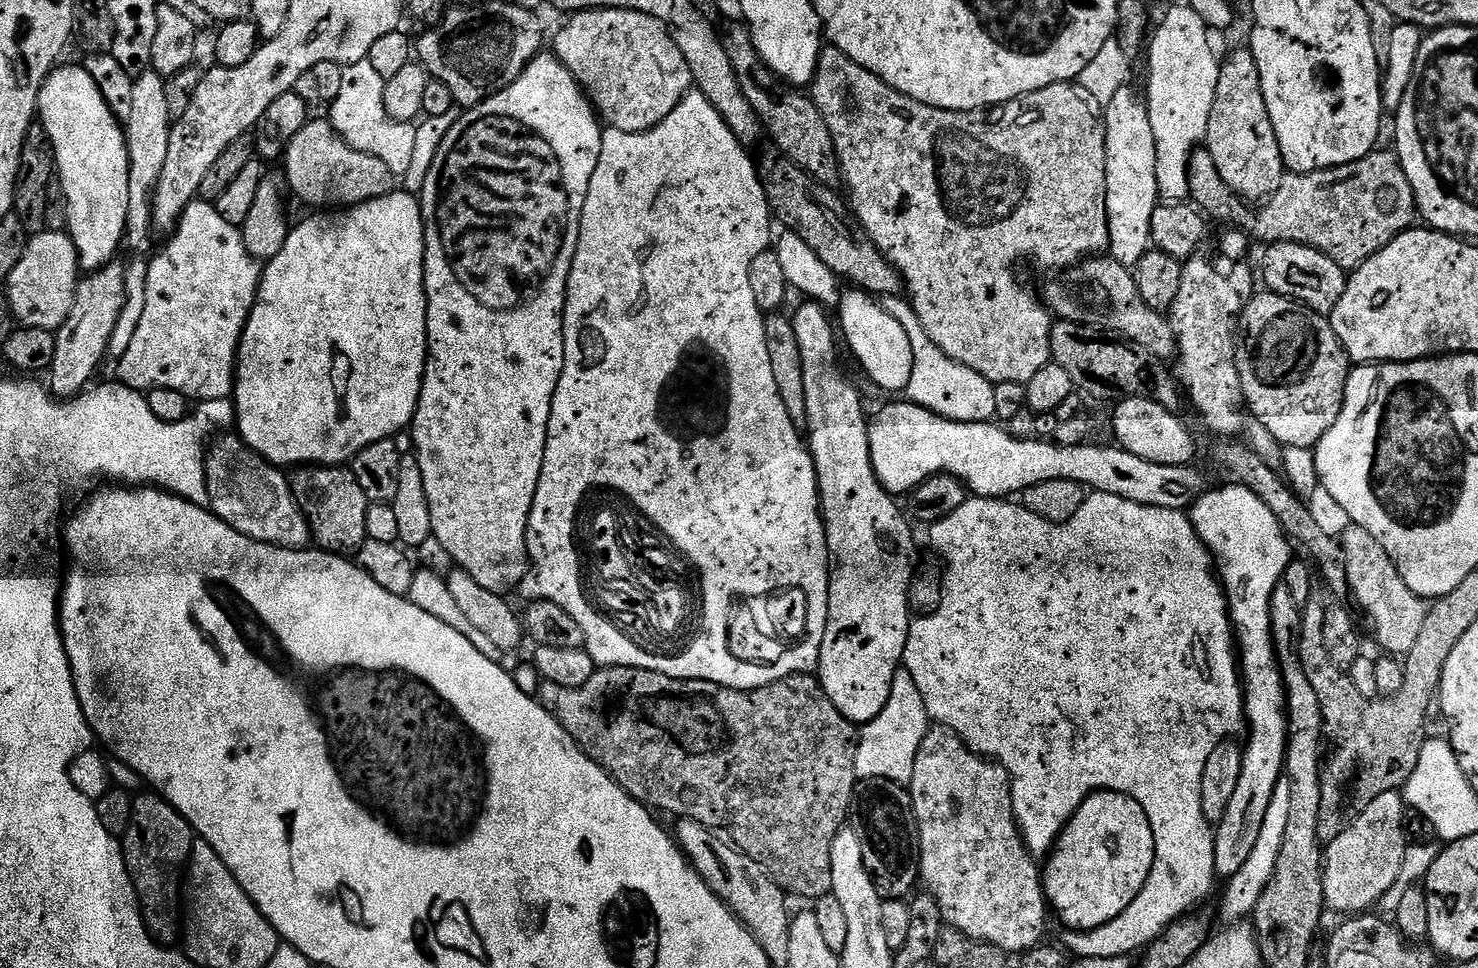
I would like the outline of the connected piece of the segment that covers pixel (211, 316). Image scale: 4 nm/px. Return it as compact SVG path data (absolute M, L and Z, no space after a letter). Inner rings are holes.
M199 198L186 206L169 236L168 245L149 259L142 322L138 322L138 334L130 341L130 350L118 358L115 379L135 392L147 393L150 388L178 390L192 402L229 399L236 387L236 351L260 289L261 261L246 250L243 231L226 222L215 203Z

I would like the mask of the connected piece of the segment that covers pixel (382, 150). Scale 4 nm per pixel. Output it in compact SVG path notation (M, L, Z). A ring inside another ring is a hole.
M367 59L347 65L342 74L342 91L338 93L338 98L330 102L330 122L342 139L350 146L354 146L354 150L362 150L362 154L379 158L380 161L386 162L386 166L390 166L395 176L403 178L413 160L417 125L392 120L390 114L386 114L384 82Z

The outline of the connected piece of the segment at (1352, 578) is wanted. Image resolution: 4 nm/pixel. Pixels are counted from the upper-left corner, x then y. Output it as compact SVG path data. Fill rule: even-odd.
M1351 526L1338 539L1345 551L1351 599L1356 599L1361 610L1372 619L1372 628L1384 647L1383 651L1396 658L1403 657L1414 646L1414 642L1418 642L1418 633L1428 613L1425 601L1414 595L1410 586L1406 586L1390 554L1386 554L1386 550L1382 550L1382 546L1378 546L1378 542L1366 530Z

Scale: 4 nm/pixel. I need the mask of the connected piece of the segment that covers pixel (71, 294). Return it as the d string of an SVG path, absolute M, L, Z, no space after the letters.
M42 231L28 241L28 249L22 254L18 266L8 275L6 291L8 304L17 325L25 328L41 328L55 332L66 322L74 307L76 286L81 279L82 269L76 247L67 231Z

